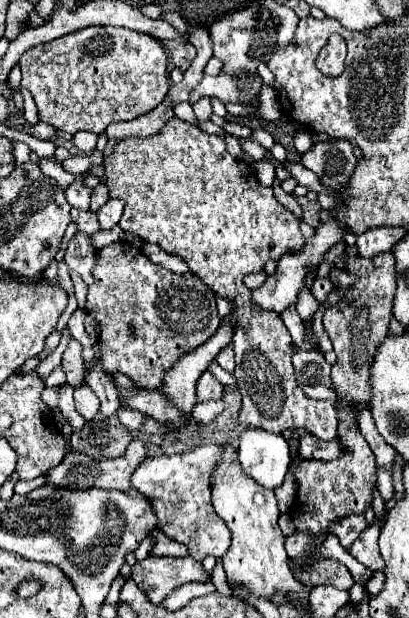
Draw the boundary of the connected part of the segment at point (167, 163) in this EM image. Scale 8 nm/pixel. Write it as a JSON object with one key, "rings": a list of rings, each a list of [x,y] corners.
{"rings":[[[171,118],[157,134],[145,138],[125,138],[115,144],[109,158],[105,158],[105,184],[111,198],[125,200],[125,212],[119,226],[125,232],[139,236],[143,242],[157,244],[161,250],[179,256],[217,296],[231,302],[231,312],[237,316],[237,330],[233,334],[233,350],[237,368],[237,388],[243,396],[239,424],[245,428],[263,428],[279,434],[285,428],[305,428],[321,440],[333,440],[337,430],[337,410],[333,402],[319,402],[307,398],[295,382],[291,358],[297,352],[289,330],[277,312],[257,308],[251,302],[251,290],[243,278],[251,272],[261,272],[269,260],[281,260],[285,254],[297,254],[305,238],[299,230],[299,218],[273,198],[273,190],[259,184],[253,168],[235,160],[225,146],[223,136],[207,134],[179,118]]]}

